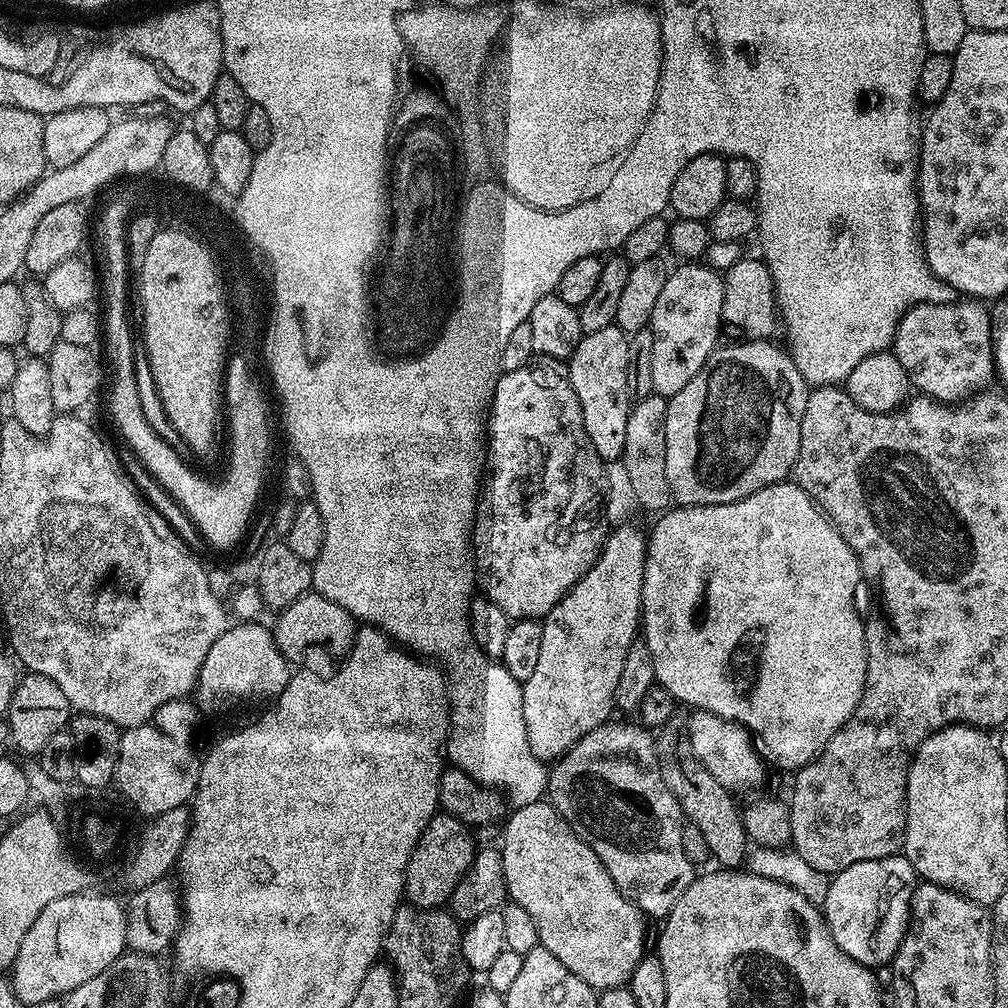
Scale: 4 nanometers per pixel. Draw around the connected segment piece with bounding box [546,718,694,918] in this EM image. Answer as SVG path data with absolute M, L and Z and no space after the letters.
M609 719L608 723L600 724L594 730L590 730L590 734L583 736L565 756L561 756L551 765L546 796L552 807L558 810L561 818L572 827L574 834L578 834L578 838L582 838L582 842L586 842L586 846L590 846L590 850L594 850L594 854L598 854L602 866L606 866L610 878L614 878L614 886L618 886L620 893L630 902L637 904L645 917L663 918L670 914L674 902L678 902L678 898L682 898L682 894L686 894L686 890L694 879L694 865L690 862L690 858L686 858L686 850L682 850L682 830L686 823L684 812L678 806L678 798L674 798L674 794L670 794L670 786L666 786L666 782L662 782L662 770L658 766L653 733L639 722L623 724L622 721L616 719Z

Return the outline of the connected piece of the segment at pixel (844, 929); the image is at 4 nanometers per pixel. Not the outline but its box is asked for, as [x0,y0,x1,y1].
[822,854,918,965]

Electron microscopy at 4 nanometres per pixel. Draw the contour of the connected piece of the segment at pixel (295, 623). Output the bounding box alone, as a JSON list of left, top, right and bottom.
[274,590,357,676]

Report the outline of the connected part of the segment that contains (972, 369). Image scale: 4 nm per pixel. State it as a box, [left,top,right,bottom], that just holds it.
[890,298,994,406]

